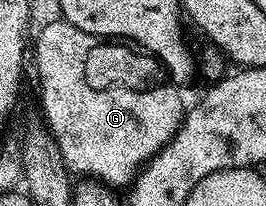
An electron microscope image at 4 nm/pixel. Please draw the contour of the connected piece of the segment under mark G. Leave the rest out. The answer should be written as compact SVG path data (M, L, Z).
M65 21L57 22L44 24L38 35L38 44L35 47L33 44L32 47L32 55L34 51L35 57L38 58L38 75L42 78L40 107L54 107L54 111L44 116L45 122L50 123L49 128L58 142L58 148L75 172L87 171L90 174L87 176L97 177L111 188L125 188L133 184L140 168L149 163L182 126L183 96L180 91L157 91L151 92L151 95L94 95L93 91L86 91L82 99L74 99L74 103L62 103L62 95L58 95L58 91L62 91L62 83L74 83L70 91L78 91L78 55L74 55L74 51L81 51L84 32Z

